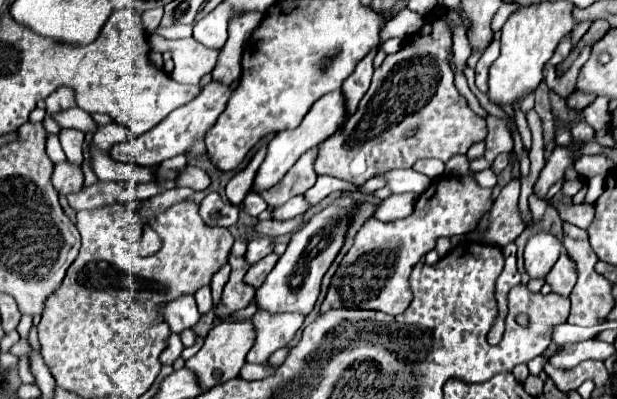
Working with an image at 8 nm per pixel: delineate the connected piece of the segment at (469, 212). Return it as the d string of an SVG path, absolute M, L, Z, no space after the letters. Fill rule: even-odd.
M471 172L463 174L463 176L439 176L437 180L433 180L433 184L417 198L415 210L411 216L403 218L403 220L395 220L395 222L379 222L375 218L369 218L361 230L357 232L351 250L343 256L329 292L321 304L321 312L327 312L331 308L369 308L369 310L381 310L387 314L401 314L409 302L411 302L411 290L409 290L409 274L413 270L413 266L435 246L435 240L439 236L455 236L455 234L467 234L475 228L475 224L479 222L479 218L491 210L491 190L489 188L479 188L475 184L475 180L471 178Z

